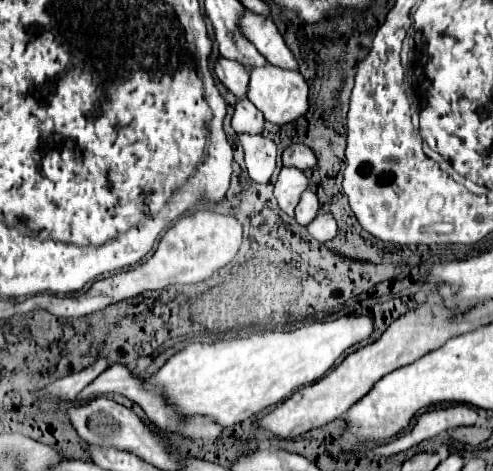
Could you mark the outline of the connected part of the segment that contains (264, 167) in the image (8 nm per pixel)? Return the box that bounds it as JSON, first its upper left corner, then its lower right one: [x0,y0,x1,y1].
[239,134,277,182]

